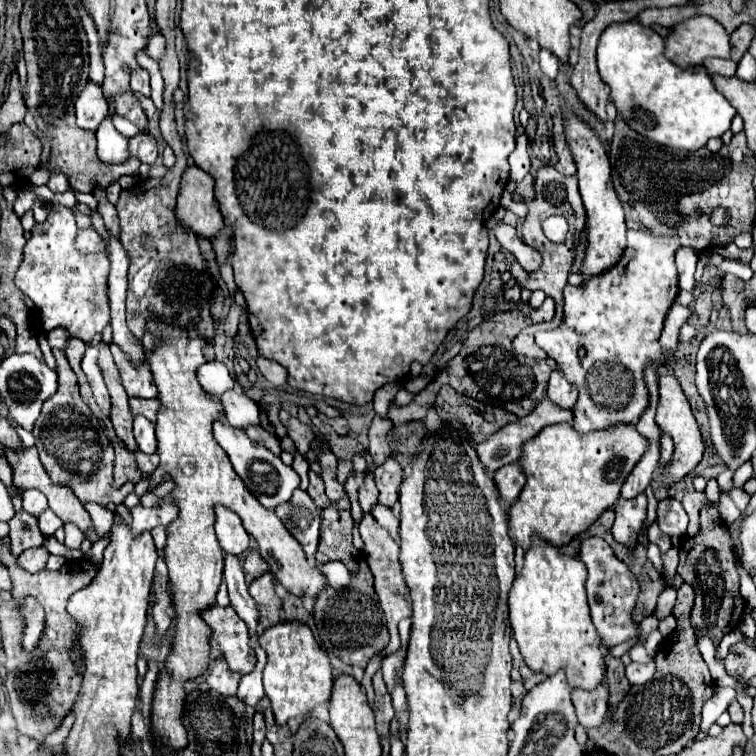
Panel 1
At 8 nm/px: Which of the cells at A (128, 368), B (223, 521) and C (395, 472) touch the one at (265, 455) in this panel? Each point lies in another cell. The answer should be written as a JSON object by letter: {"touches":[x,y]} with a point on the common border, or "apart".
{"A":"apart","B":"apart","C":"apart"}

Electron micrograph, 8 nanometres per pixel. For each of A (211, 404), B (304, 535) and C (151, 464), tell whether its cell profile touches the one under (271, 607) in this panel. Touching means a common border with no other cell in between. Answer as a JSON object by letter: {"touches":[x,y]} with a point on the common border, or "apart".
{"A":{"touches":[274,576]},"B":"apart","C":"apart"}

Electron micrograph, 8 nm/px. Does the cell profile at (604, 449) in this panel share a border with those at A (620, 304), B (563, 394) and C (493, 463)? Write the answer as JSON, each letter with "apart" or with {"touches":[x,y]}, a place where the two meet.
{"A":{"touches":[599,428]},"B":"apart","C":{"touches":[537,434]}}

